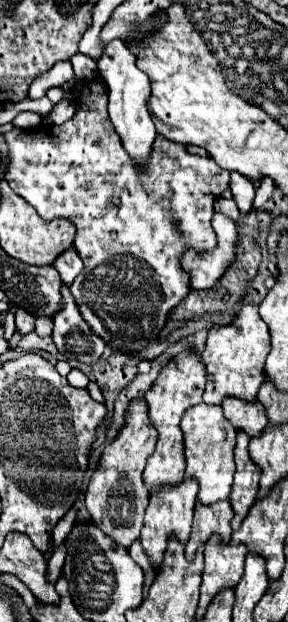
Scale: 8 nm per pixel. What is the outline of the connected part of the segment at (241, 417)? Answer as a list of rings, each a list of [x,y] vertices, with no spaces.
[[[225,398],[225,402],[221,404],[225,418],[231,420],[231,424],[237,430],[245,430],[251,438],[259,436],[265,428],[265,424],[269,422],[265,418],[265,406],[261,406],[261,402],[241,402],[241,398]]]

